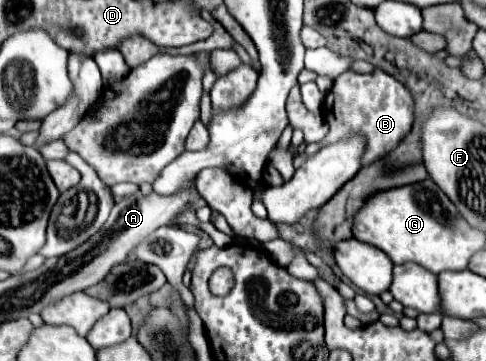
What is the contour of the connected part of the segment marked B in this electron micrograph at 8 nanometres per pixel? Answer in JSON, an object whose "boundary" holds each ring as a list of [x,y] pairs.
{"boundary":[[[375,69],[371,73],[355,73],[345,71],[335,79],[335,85],[331,93],[325,97],[323,103],[323,115],[329,125],[329,133],[319,143],[309,143],[305,153],[299,153],[295,159],[295,167],[299,167],[305,159],[305,155],[313,155],[321,147],[339,141],[341,137],[347,137],[351,133],[361,133],[367,137],[367,151],[363,155],[363,165],[369,165],[389,151],[397,147],[397,143],[409,133],[413,125],[413,99],[409,89],[387,75],[381,69]]]}

